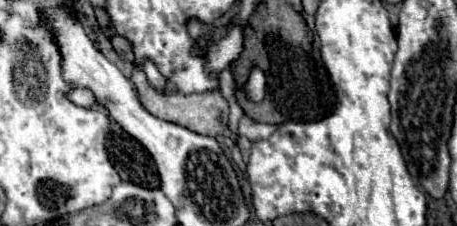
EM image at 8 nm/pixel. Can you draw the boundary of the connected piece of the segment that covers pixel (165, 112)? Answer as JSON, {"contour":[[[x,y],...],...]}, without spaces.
{"contour":[[[136,65],[134,67],[134,73],[132,73],[132,79],[130,79],[138,93],[140,93],[140,101],[142,105],[158,119],[164,119],[164,121],[170,121],[170,123],[176,123],[176,125],[182,125],[198,135],[210,135],[210,137],[218,137],[226,131],[226,123],[228,123],[228,101],[222,97],[220,89],[214,89],[214,91],[206,91],[206,93],[192,93],[192,95],[180,95],[180,93],[172,93],[172,95],[164,95],[164,93],[158,93],[156,89],[150,87],[150,83],[146,81],[146,75],[144,73],[144,65]]]}

